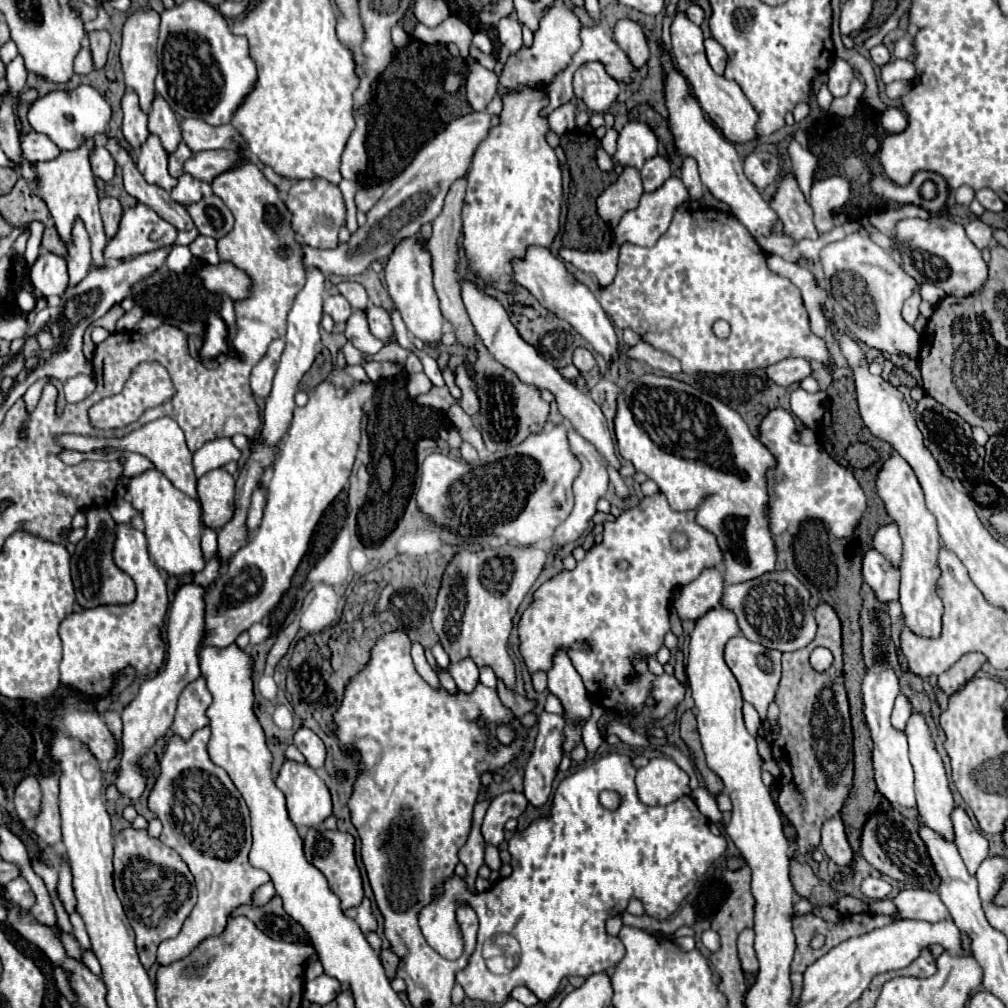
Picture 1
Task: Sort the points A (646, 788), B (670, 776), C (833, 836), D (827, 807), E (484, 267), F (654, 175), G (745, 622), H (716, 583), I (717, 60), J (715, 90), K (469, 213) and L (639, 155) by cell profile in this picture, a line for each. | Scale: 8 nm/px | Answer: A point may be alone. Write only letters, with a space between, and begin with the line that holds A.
A B
C
D
E K
F
G
H
I
J
L

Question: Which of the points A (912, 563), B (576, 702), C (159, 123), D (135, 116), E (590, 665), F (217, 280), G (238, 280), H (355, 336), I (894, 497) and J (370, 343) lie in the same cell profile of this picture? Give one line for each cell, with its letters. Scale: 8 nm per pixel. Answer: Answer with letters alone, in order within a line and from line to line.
A I
B
C
D
E
F G
H J

